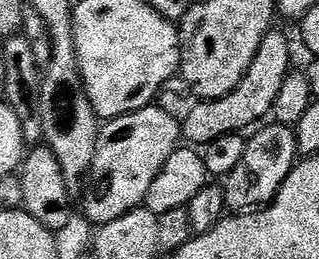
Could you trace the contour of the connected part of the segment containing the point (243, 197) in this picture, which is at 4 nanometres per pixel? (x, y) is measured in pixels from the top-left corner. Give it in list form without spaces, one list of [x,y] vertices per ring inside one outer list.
[[[269,122],[258,127],[252,135],[247,139],[247,150],[243,154],[243,162],[239,162],[239,166],[235,166],[235,170],[231,170],[231,174],[223,180],[225,206],[233,214],[260,210],[272,204],[283,182],[299,160],[297,133],[290,125]]]

